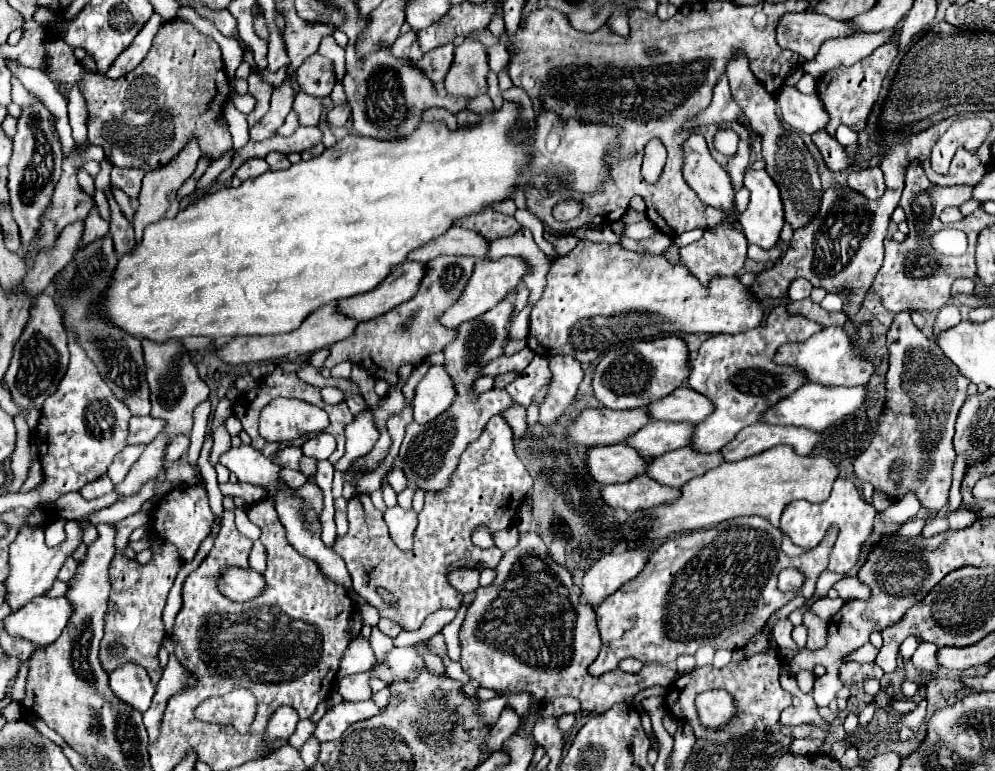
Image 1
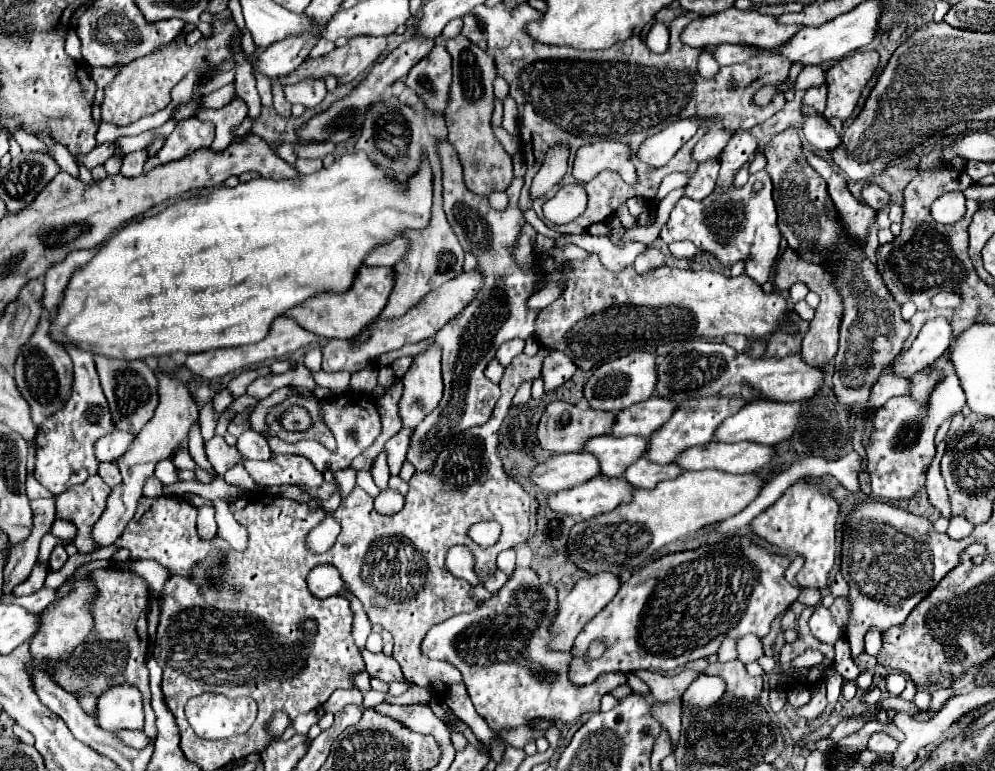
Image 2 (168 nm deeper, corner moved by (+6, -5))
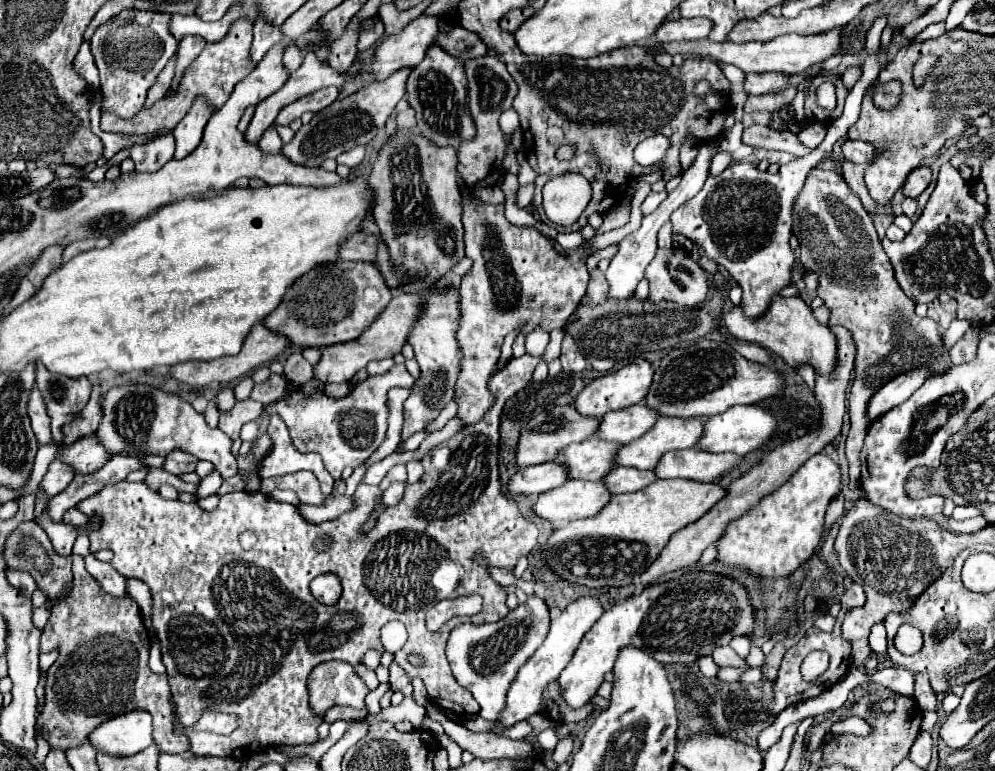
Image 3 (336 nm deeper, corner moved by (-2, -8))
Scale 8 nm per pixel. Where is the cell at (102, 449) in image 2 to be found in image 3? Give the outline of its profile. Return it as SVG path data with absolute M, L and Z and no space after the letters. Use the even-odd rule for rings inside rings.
M84 436L82 440L76 440L70 446L58 446L54 458L68 464L74 474L92 474L110 460L96 436Z

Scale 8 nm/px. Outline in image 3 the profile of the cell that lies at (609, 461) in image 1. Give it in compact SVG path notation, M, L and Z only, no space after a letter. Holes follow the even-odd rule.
M544 462L512 474L508 492L538 496L546 490L552 490L554 486L560 486L562 482L566 482L566 470L562 470L562 466L554 466L554 462Z

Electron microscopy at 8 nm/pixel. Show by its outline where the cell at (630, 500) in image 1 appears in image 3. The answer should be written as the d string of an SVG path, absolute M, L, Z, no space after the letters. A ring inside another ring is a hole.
M568 480L562 486L540 494L530 510L532 510L534 516L544 518L548 522L562 522L562 520L570 522L570 520L590 518L590 516L598 514L598 508L602 508L608 500L610 500L610 492L606 490L606 486L602 486L602 482L574 482L574 480Z

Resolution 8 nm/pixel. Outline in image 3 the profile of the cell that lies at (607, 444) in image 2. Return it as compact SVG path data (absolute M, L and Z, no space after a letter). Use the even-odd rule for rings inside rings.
M588 438L578 444L570 444L562 448L554 462L568 470L568 478L582 480L602 480L614 466L614 450L622 444L602 442L600 438Z

